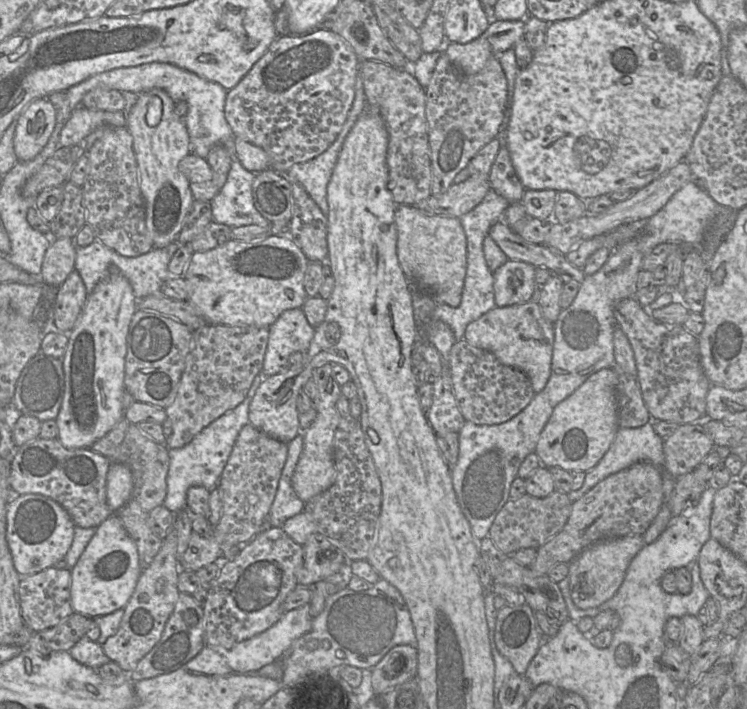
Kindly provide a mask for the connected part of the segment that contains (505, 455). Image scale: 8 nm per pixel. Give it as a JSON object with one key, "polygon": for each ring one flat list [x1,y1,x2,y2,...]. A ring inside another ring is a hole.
{"polygon":[[693,181,688,182,678,190,655,215,648,219,639,220,644,221,642,231,635,238,617,246,597,272,592,275,584,274,584,280,580,283,573,302,559,313,554,323,551,374,543,390,535,393,530,403,520,413,504,423,477,425,465,421,458,432,459,456,455,467,451,469,451,475,458,503,470,523,476,540,489,536,496,515,510,499,510,488,513,480,518,477,518,470,522,462,528,454,535,452,540,434,555,406,570,396,590,375,603,368,614,366,615,306,624,298,635,297,637,275,641,270,644,257,661,243,673,243,677,247,683,248,698,247,707,225,722,207,724,206,719,205,703,188]]}

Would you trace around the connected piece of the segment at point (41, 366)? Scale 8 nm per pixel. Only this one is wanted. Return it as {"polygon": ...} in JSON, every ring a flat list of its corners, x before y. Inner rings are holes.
{"polygon":[[39,352,27,363,17,381,12,407,19,414,35,417,41,422,55,420,63,401,64,386,62,358,47,356]]}

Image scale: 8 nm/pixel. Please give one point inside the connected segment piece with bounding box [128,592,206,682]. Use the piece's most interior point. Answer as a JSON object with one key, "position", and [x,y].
{"position":[183,638]}

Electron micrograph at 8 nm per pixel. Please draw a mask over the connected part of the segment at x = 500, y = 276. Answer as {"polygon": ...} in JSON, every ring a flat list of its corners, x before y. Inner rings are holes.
{"polygon":[[507,260,493,272,494,298,497,307,529,302,534,292,535,266,517,260]]}

